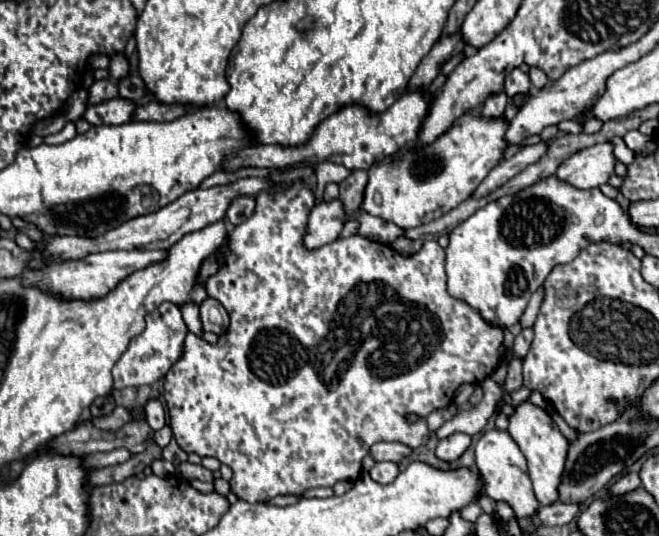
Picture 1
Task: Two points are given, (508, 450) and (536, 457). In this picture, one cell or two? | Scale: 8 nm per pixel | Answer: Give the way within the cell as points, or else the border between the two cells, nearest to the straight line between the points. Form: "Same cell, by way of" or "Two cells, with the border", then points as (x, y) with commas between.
Two cells, with the border (508, 430), (515, 443), (519, 445), (523, 455), (527, 458), (532, 488), (540, 505)

